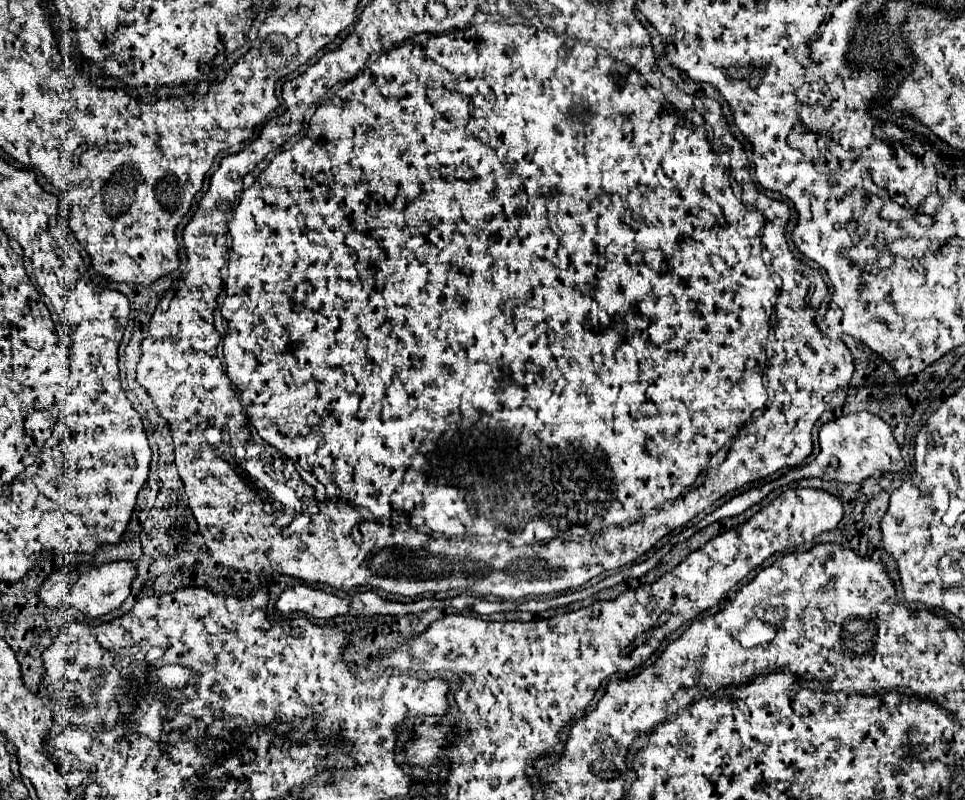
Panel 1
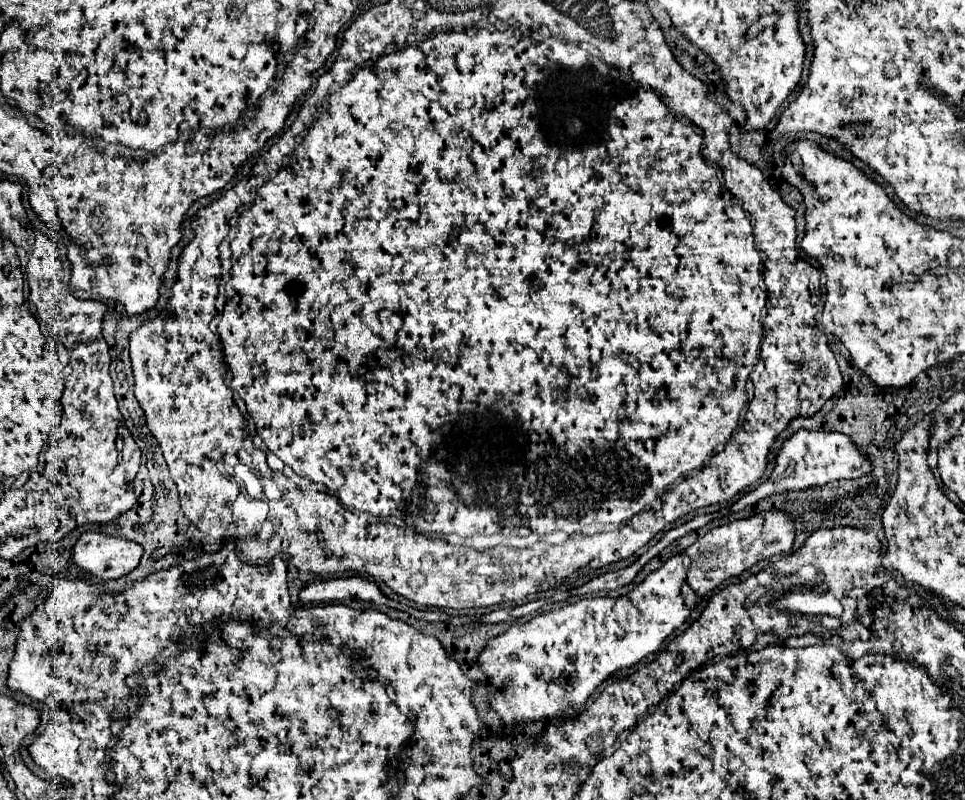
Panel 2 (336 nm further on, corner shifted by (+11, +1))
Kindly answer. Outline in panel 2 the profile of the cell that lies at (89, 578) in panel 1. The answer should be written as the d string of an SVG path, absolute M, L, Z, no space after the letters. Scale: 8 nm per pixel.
M98 531L84 533L74 545L74 563L100 579L118 579L138 567L144 549L140 543Z

